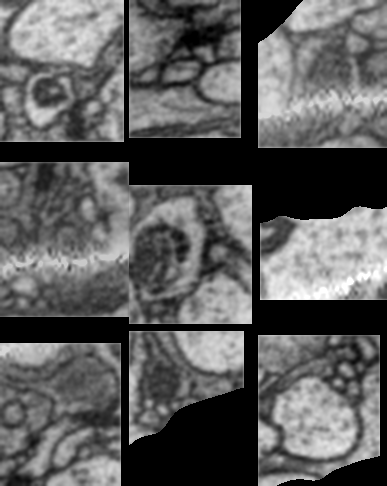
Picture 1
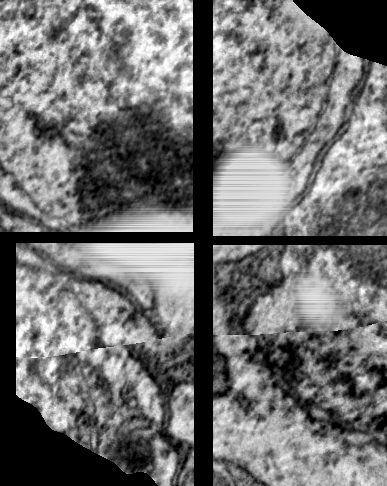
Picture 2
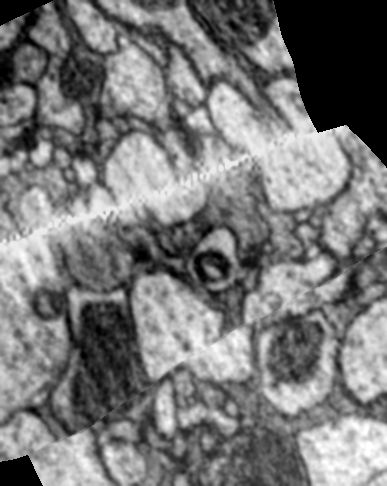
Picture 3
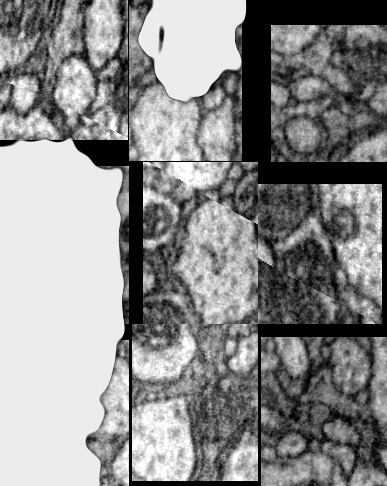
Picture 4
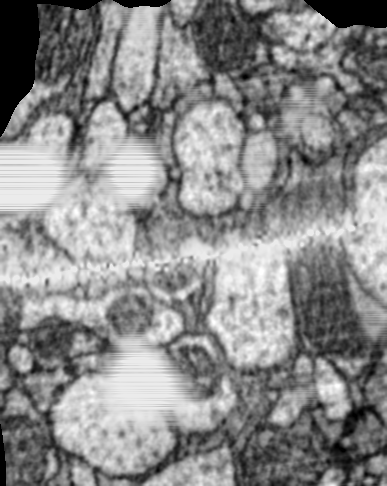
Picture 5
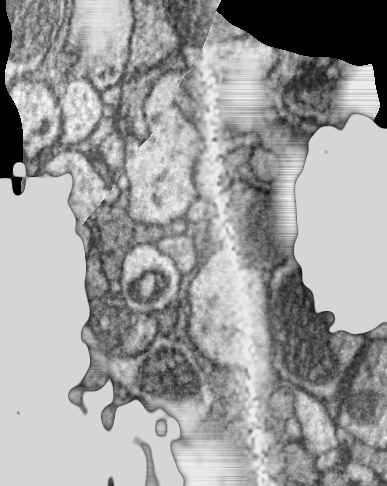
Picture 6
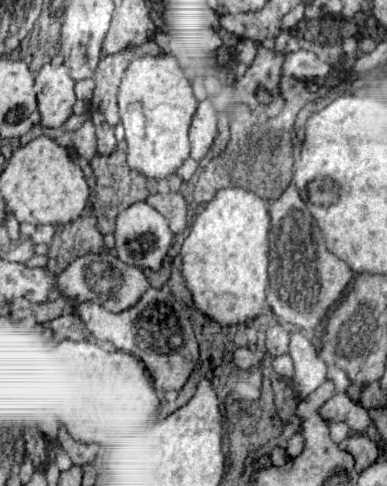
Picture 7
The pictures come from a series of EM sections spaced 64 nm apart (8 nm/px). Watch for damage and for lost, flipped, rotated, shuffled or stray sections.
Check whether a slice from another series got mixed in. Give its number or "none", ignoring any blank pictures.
2

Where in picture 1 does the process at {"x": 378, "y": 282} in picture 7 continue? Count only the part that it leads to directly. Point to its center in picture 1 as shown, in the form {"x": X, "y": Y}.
{"x": 2, "y": 191}

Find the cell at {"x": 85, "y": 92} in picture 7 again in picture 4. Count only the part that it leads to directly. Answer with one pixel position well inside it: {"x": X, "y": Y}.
{"x": 113, "y": 69}

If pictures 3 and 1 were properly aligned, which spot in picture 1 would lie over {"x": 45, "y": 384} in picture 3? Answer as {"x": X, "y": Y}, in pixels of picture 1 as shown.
{"x": 285, "y": 62}

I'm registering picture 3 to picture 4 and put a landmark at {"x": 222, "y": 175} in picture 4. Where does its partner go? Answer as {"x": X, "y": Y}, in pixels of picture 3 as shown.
{"x": 161, "y": 214}

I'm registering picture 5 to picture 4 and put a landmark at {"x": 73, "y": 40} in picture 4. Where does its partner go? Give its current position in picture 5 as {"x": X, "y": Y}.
{"x": 103, "y": 85}

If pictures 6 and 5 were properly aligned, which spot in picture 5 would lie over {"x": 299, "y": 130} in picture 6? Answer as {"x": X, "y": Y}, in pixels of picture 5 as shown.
{"x": 350, "y": 96}

